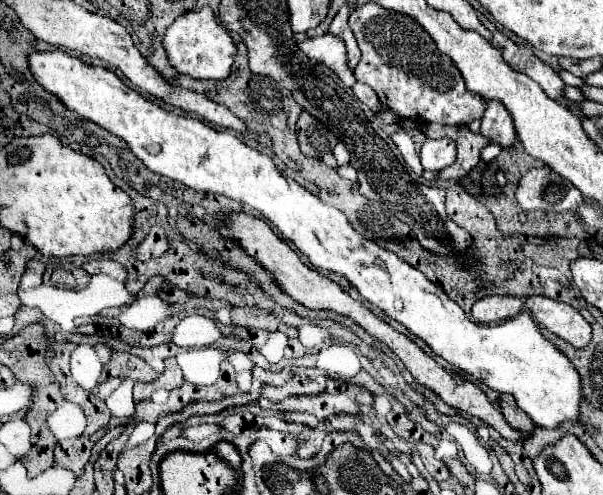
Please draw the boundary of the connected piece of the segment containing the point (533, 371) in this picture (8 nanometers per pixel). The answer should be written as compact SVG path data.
M54 50L32 52L30 70L50 94L66 104L66 108L122 138L148 170L178 180L198 192L228 196L260 212L286 240L310 258L314 268L340 274L358 288L364 300L378 306L386 316L424 340L436 356L482 380L496 392L512 394L518 408L522 408L536 426L556 428L562 422L580 422L580 374L574 364L564 358L564 352L542 336L538 324L526 312L500 326L472 322L440 286L432 284L420 270L400 260L396 254L356 232L340 210L324 204L296 180L284 176L270 156L242 144L230 132L218 132L196 118L166 112L122 84L120 78L106 68L90 66L66 52Z

